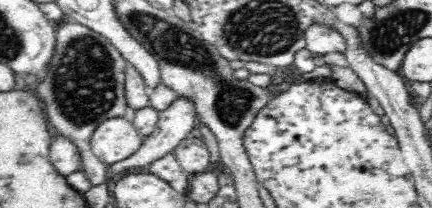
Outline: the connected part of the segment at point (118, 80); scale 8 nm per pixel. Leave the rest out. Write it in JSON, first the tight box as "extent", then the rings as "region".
{"extent":[24,20,130,186],"region":[[[59,20],[55,37],[48,68],[24,83],[42,104],[48,124],[78,149],[81,168],[91,186],[99,185],[106,182],[108,165],[96,158],[90,142],[94,130],[102,122],[130,115],[125,95],[125,75],[129,72],[129,65],[108,38],[74,20]]]}

